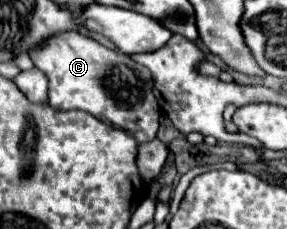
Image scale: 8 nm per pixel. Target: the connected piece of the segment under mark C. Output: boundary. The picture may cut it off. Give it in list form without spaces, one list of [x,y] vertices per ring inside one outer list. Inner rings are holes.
[[[75,30],[53,34],[43,46],[29,52],[33,64],[49,78],[49,104],[57,110],[85,110],[95,118],[127,130],[137,142],[149,142],[159,128],[161,108],[153,94],[153,74],[131,60],[129,54],[109,50]],[[115,82],[119,88],[115,88]]]

